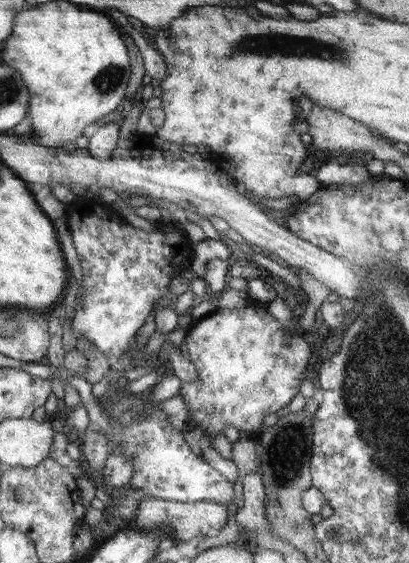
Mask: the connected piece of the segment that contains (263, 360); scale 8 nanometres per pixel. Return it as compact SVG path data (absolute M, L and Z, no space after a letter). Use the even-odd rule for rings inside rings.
M252 297L247 298L247 303L243 307L238 307L237 309L217 309L213 313L194 321L188 327L187 337L182 346L187 357L195 365L197 370L197 380L189 382L184 381L184 383L180 386L178 395L181 396L183 401L185 401L185 406L189 411L189 416L191 416L191 421L188 422L190 427L198 427L202 429L204 435L206 436L207 433L210 432L223 432L223 427L225 426L232 426L234 429L241 432L242 435L250 435L252 433L256 433L257 430L264 428L263 418L265 418L265 416L269 416L269 414L276 414L279 409L288 406L289 402L292 402L293 398L297 396L297 392L299 392L299 384L301 384L301 376L305 374L307 362L309 362L309 358L311 358L309 344L305 342L305 338L302 333L294 333L291 340L289 340L289 344L285 344L285 340L283 340L285 330L283 330L283 326L277 322L277 319L271 318L271 316L267 314L267 302L260 302L256 299L255 305L251 307L251 305L249 305L249 299L252 299Z

